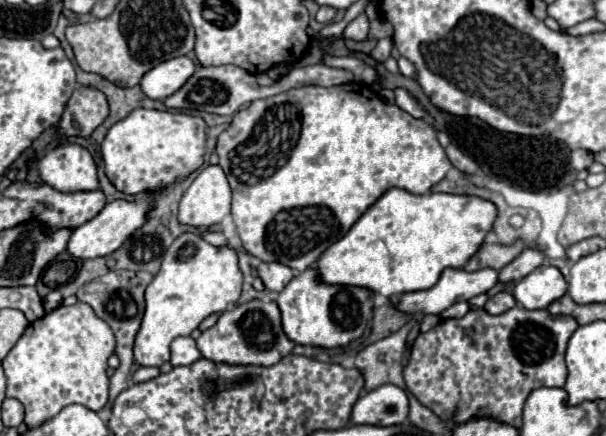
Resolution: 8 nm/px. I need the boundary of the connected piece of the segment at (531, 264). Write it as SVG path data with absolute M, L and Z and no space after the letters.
M526 247L512 263L500 269L500 281L520 281L544 263L544 253L538 247Z

